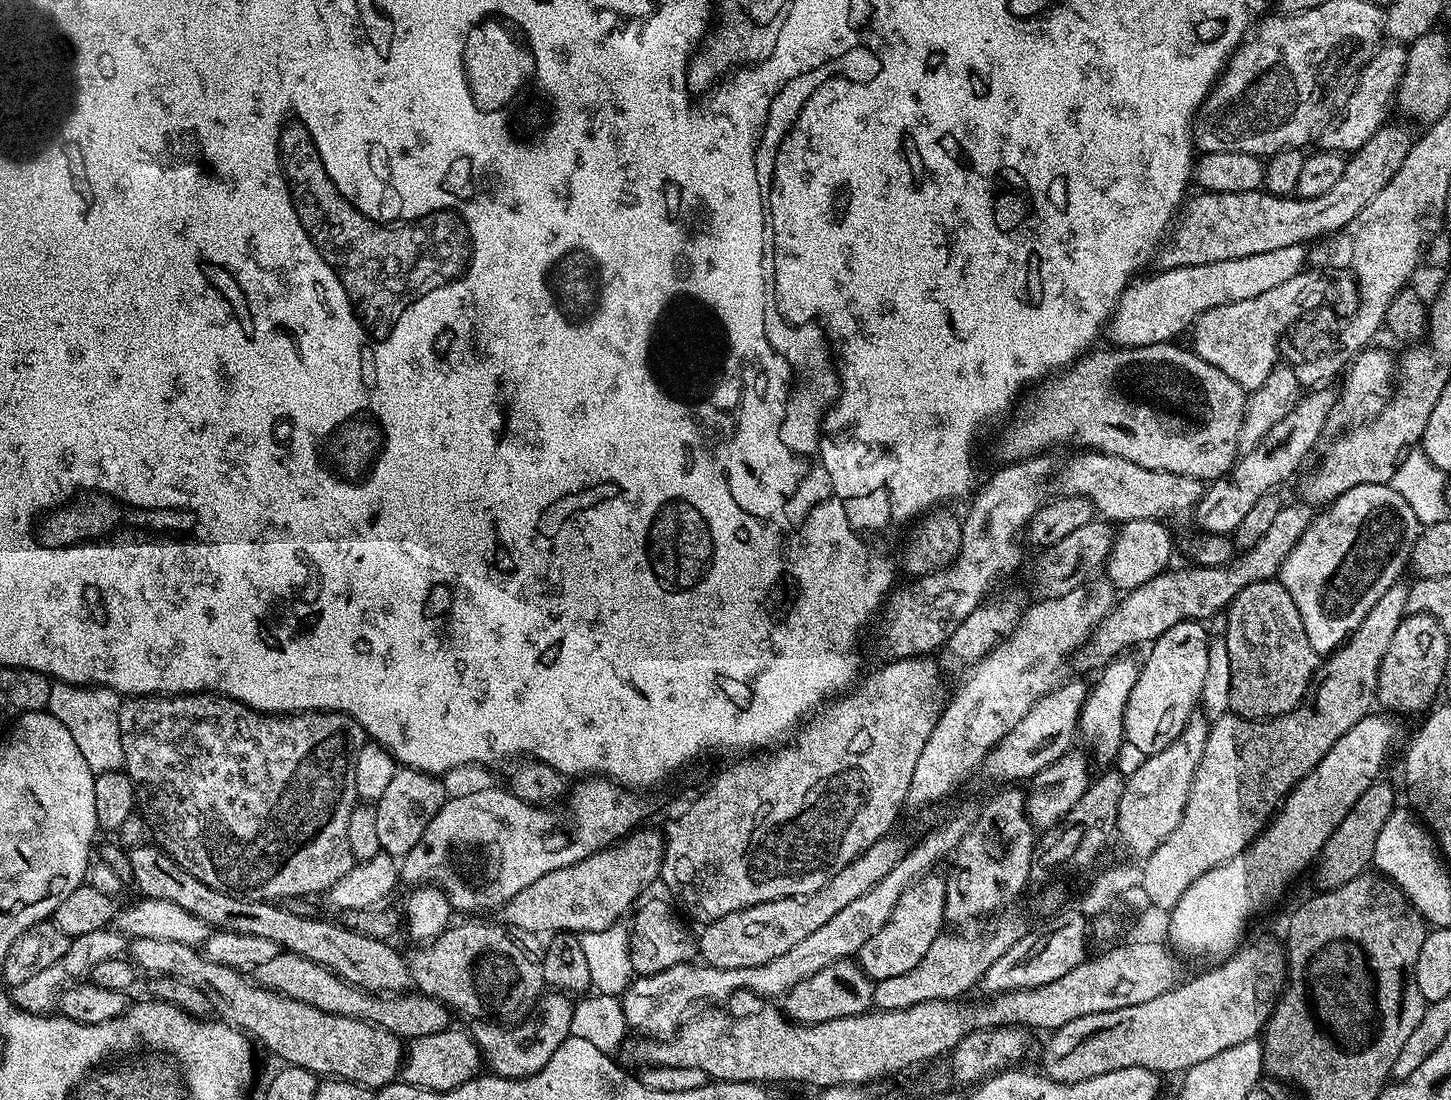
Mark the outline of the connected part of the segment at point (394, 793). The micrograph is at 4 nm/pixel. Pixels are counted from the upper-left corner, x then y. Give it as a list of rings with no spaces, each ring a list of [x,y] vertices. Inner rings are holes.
[[[402,766],[397,769],[376,804],[377,833],[381,851],[395,858],[402,858],[421,840],[426,826],[448,799],[446,788],[439,780],[439,777],[417,768]]]

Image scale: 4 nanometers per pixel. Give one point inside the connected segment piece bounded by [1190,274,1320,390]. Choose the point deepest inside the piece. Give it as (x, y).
(1242, 339)

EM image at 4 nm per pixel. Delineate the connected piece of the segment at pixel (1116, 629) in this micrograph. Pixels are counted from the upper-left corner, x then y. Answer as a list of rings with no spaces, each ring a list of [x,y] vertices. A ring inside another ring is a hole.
[[[1297,502],[1297,504],[1288,504],[1285,503],[1279,510],[1278,515],[1276,515],[1274,522],[1271,523],[1271,527],[1269,530],[1269,533],[1266,534],[1264,538],[1259,539],[1258,544],[1254,546],[1253,549],[1250,549],[1248,551],[1241,551],[1239,555],[1237,555],[1235,558],[1228,561],[1227,564],[1218,567],[1218,568],[1206,568],[1203,566],[1191,566],[1192,568],[1176,568],[1173,567],[1171,570],[1166,570],[1162,574],[1158,574],[1154,578],[1150,578],[1150,582],[1146,582],[1142,586],[1138,586],[1133,592],[1127,593],[1123,597],[1124,601],[1117,603],[1115,607],[1113,607],[1112,611],[1109,612],[1107,618],[1101,622],[1101,624],[1096,625],[1095,628],[1092,630],[1091,636],[1088,637],[1087,640],[1084,641],[1083,644],[1080,645],[1079,648],[1076,649],[1074,653],[1074,661],[1076,660],[1076,668],[1078,671],[1077,673],[1080,674],[1086,674],[1082,672],[1092,672],[1095,670],[1101,670],[1105,668],[1109,663],[1111,663],[1113,660],[1117,659],[1121,654],[1124,654],[1124,651],[1127,650],[1127,648],[1132,648],[1135,646],[1135,644],[1140,644],[1143,642],[1143,640],[1148,640],[1147,642],[1155,642],[1156,639],[1161,636],[1162,633],[1164,633],[1166,630],[1170,630],[1170,626],[1178,626],[1178,622],[1182,622],[1183,620],[1200,620],[1201,618],[1205,618],[1204,616],[1212,616],[1215,614],[1215,612],[1223,613],[1225,609],[1231,605],[1232,601],[1235,600],[1236,595],[1242,591],[1243,588],[1246,586],[1250,586],[1254,582],[1262,582],[1263,580],[1269,579],[1270,572],[1268,572],[1268,568],[1272,568],[1272,570],[1279,570],[1283,566],[1283,564],[1286,562],[1286,558],[1290,554],[1290,550],[1294,550],[1294,546],[1298,542],[1298,538],[1302,538],[1302,534],[1305,532],[1306,529],[1308,529],[1308,525],[1312,523],[1314,519],[1314,508],[1311,504],[1306,504],[1303,502]]]

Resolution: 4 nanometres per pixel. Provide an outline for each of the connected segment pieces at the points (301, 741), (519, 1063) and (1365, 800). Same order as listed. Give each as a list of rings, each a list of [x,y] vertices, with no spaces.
[[[153,694],[151,696],[129,696],[121,703],[120,713],[118,714],[118,726],[120,727],[120,737],[122,738],[122,750],[124,751],[123,767],[128,776],[132,779],[136,792],[135,803],[138,805],[138,812],[144,815],[144,820],[148,823],[148,828],[152,831],[151,839],[159,847],[163,848],[164,853],[173,860],[179,868],[194,874],[198,882],[202,882],[207,888],[212,888],[216,892],[227,892],[230,896],[263,898],[268,902],[279,901],[279,896],[288,896],[287,898],[311,898],[315,892],[326,893],[337,886],[354,865],[354,857],[350,850],[350,838],[346,838],[346,826],[350,822],[352,807],[358,802],[356,795],[356,783],[354,782],[354,770],[356,769],[356,754],[360,747],[366,742],[366,733],[364,727],[348,715],[347,712],[293,712],[291,714],[269,714],[266,712],[257,712],[256,709],[243,704],[238,700],[229,698],[217,698],[212,694],[176,694],[169,698],[164,694]]]
[[[548,991],[535,1001],[529,1020],[522,1021],[517,1028],[496,1028],[482,1040],[487,1063],[488,1060],[492,1063],[491,1071],[495,1075],[504,1076],[508,1080],[533,1076],[538,1070],[542,1070],[542,1066],[546,1066],[546,1062],[550,1062],[550,1058],[554,1058],[554,1050],[558,1050],[558,1046],[562,1046],[562,1042],[566,1042],[571,1036],[573,1001],[568,1001],[568,996],[563,991]]]
[[[1377,782],[1372,784],[1358,802],[1338,822],[1334,834],[1324,844],[1324,851],[1318,857],[1316,868],[1316,884],[1320,892],[1329,892],[1338,886],[1346,886],[1356,876],[1360,876],[1373,863],[1372,855],[1376,849],[1378,834],[1382,834],[1382,826],[1386,826],[1386,818],[1390,818],[1393,808],[1397,807],[1396,792],[1388,784]]]

